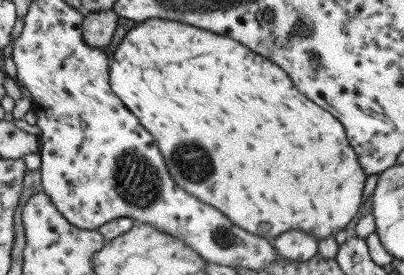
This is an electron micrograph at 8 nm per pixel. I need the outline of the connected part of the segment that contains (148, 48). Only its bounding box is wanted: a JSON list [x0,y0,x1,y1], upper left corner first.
[110,18,368,242]

